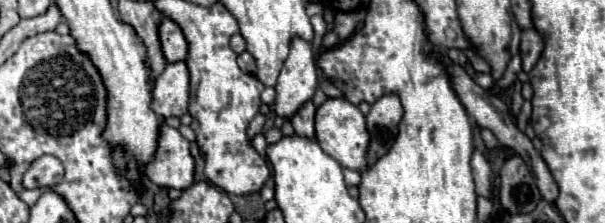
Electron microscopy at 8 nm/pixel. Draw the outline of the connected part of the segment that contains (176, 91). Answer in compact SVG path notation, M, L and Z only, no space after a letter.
M186 62L168 64L166 70L156 78L152 90L152 110L162 116L182 116L188 112L190 98L190 76Z

